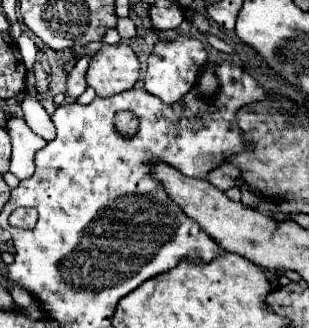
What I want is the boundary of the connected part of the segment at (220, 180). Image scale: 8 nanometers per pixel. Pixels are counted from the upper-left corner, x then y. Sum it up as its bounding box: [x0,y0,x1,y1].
[206,164,240,192]

